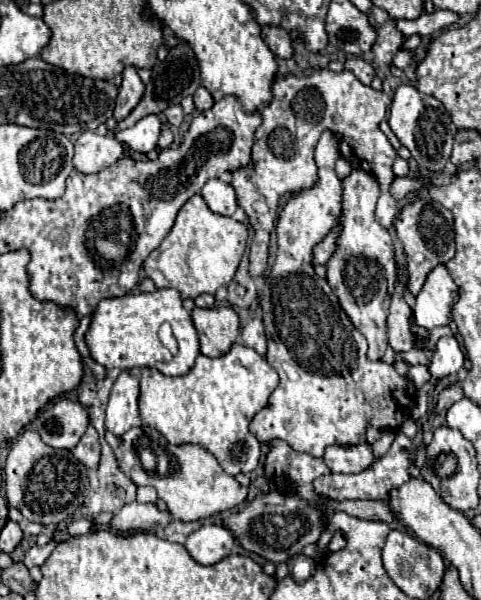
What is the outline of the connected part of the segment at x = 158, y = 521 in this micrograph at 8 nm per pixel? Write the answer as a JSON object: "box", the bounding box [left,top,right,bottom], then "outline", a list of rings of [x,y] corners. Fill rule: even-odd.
{"box":[111,503,171,531],"outline":[[[129,503],[125,505],[115,519],[111,521],[111,527],[119,531],[151,531],[165,529],[171,523],[169,511],[159,511],[153,503]]]}

